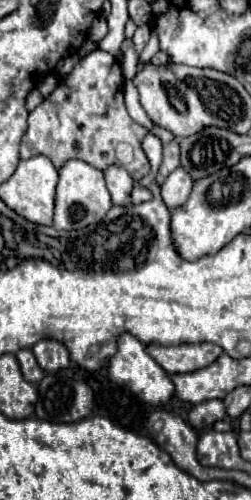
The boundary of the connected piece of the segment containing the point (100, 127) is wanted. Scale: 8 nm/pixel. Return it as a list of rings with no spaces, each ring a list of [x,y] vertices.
[[[102,49],[88,53],[70,75],[60,79],[58,89],[28,115],[28,131],[22,137],[20,157],[28,159],[34,155],[46,155],[56,169],[68,159],[82,159],[96,169],[106,169],[108,165],[120,165],[116,147],[124,143],[128,145],[130,155],[128,173],[134,181],[142,179],[150,171],[148,157],[140,145],[148,131],[128,115],[122,83],[122,67],[116,57]]]

